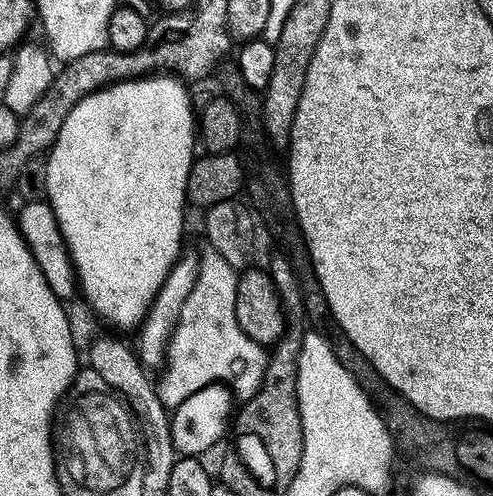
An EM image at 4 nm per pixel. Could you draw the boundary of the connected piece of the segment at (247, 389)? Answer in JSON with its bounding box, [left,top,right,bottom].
[157,250,268,410]

